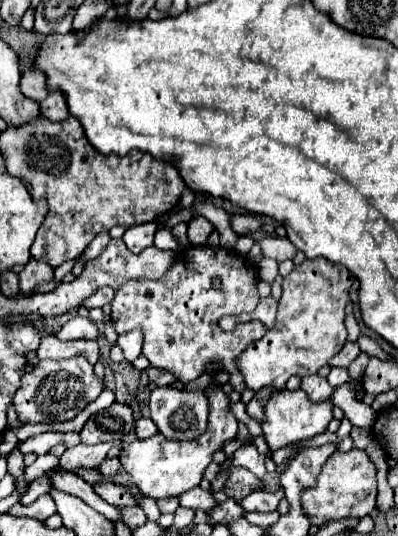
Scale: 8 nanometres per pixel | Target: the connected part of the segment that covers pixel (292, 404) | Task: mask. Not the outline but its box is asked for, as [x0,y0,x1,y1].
[261,388,333,450]

